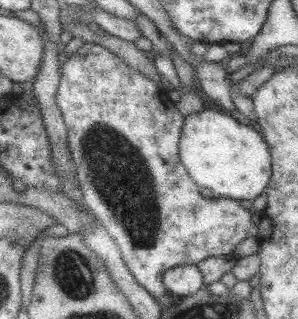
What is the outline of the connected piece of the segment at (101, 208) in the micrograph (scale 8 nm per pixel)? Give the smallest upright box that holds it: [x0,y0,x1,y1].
[56,43,259,302]

